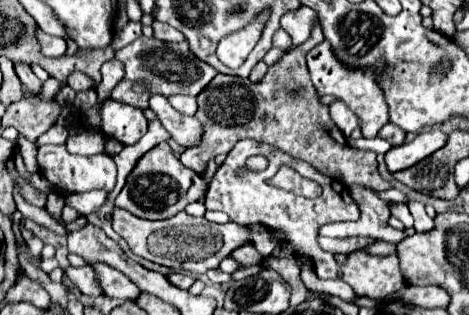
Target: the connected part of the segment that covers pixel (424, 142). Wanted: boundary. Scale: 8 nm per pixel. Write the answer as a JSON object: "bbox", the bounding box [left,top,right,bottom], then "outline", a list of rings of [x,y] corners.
{"bbox":[385,129,449,173],"outline":[[[441,129],[421,131],[421,133],[417,133],[417,137],[413,141],[407,141],[407,143],[403,143],[399,147],[391,147],[385,153],[385,163],[387,163],[391,173],[409,169],[417,161],[423,161],[425,157],[429,157],[437,149],[441,149],[447,143],[447,137],[449,135],[443,133]]]}

